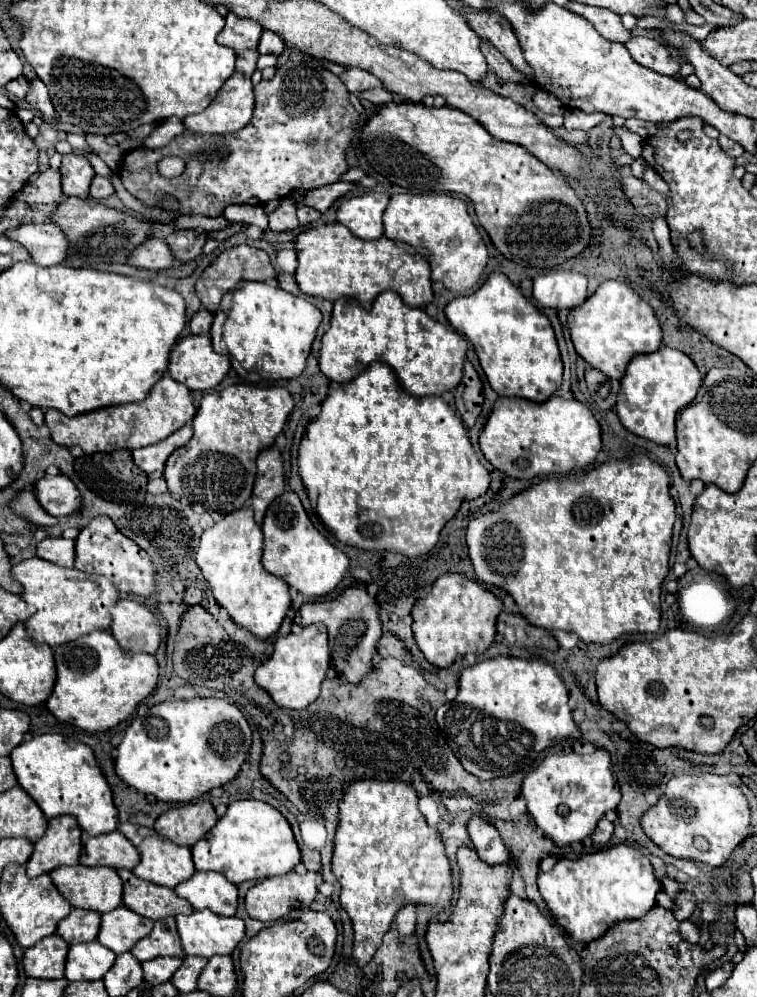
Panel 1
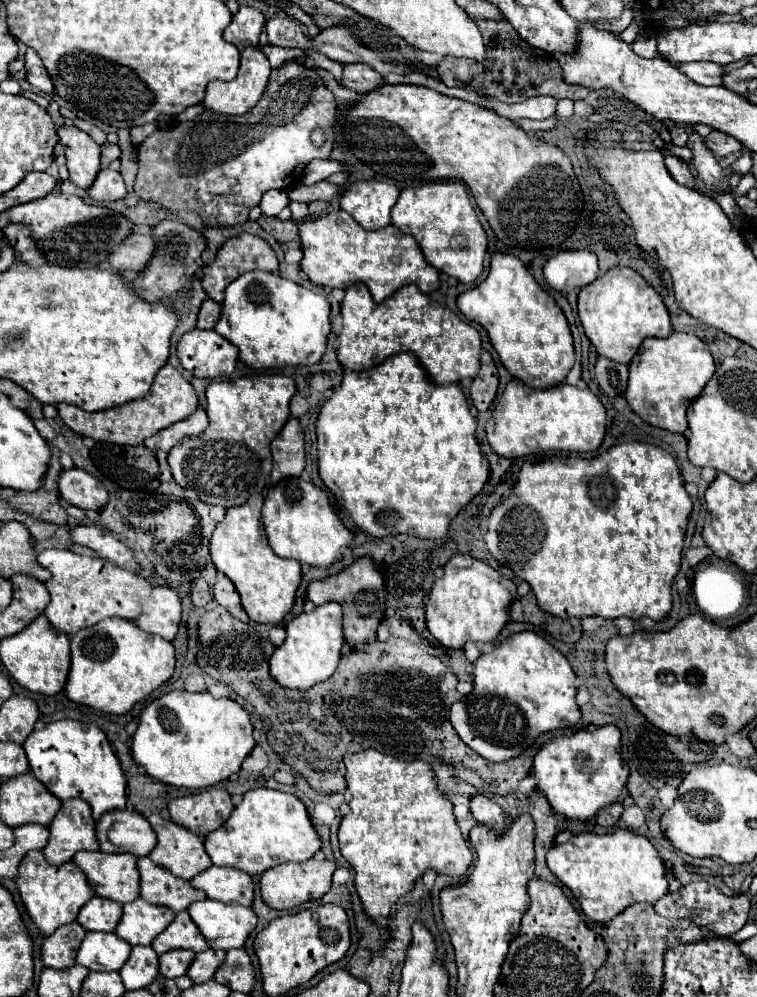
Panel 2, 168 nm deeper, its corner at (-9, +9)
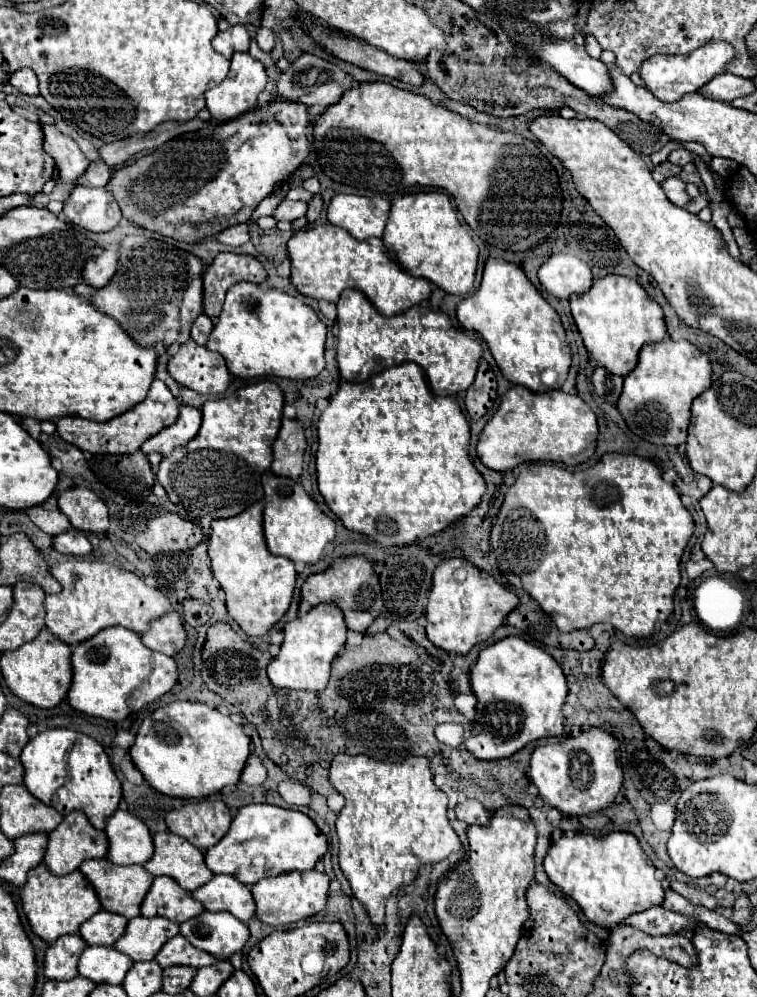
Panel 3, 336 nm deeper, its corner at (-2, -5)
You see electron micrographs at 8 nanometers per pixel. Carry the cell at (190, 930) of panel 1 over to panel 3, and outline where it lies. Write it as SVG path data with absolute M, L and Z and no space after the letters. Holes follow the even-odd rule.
M203 912L181 924L181 934L199 950L229 958L249 940L249 928L229 912Z

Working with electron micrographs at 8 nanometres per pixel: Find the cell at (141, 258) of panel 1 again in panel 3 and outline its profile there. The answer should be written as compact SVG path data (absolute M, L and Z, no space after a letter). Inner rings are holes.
M103 250L97 258L91 258L83 268L83 282L93 288L103 288L117 270L117 258L119 254L113 250Z

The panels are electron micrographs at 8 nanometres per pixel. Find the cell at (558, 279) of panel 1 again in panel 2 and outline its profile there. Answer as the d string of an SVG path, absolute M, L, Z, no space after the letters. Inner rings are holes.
M588 250L560 252L544 264L544 278L550 288L562 294L582 290L598 278L596 254Z

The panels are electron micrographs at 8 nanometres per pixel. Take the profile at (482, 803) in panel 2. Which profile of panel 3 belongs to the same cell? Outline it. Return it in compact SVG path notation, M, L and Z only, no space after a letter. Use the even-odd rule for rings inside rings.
M461 800L455 806L455 814L459 820L467 822L467 824L487 824L489 822L489 812L483 808L483 804L479 800Z

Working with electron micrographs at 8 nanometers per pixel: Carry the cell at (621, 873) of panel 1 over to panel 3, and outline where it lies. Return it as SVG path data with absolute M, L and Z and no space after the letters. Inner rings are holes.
M611 832L603 838L591 834L563 836L549 848L545 872L555 886L581 906L591 922L603 928L611 928L635 912L663 904L659 872L631 832Z

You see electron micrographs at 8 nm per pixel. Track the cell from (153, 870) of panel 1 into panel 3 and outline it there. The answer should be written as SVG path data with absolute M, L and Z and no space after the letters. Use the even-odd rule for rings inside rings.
M171 832L153 834L155 854L145 864L153 876L171 876L181 888L193 892L213 878L213 872L205 864L203 852L191 846L185 838Z

